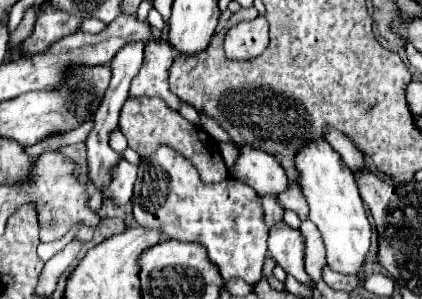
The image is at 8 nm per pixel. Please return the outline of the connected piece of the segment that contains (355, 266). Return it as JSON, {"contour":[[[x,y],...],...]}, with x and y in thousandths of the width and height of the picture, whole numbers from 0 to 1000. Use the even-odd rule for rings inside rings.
{"contour":[[[749,465],[711,492],[701,512],[701,565],[711,585],[716,645],[735,686],[735,739],[749,746],[763,779],[777,886],[801,913],[848,920],[877,833],[882,773],[839,605],[839,579],[773,465]]]}

